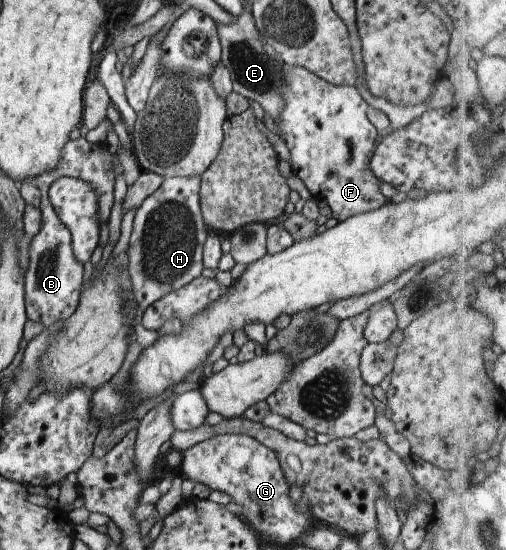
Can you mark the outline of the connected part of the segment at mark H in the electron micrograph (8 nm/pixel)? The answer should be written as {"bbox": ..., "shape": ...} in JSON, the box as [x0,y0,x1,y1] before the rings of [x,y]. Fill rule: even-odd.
{"bbox":[127,175,208,349],"shape":[[[201,175],[164,178],[159,188],[151,196],[147,196],[136,210],[127,252],[128,272],[131,276],[133,296],[137,300],[133,338],[142,349],[155,344],[165,334],[179,334],[183,324],[177,318],[171,318],[157,330],[145,330],[142,324],[145,310],[167,294],[177,292],[200,277],[203,272],[202,254],[208,234],[199,204],[200,182]]]}

